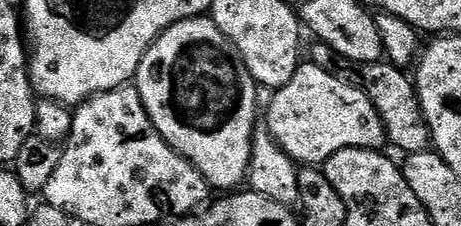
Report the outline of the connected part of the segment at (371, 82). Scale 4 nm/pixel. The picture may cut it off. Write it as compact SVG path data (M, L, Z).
M386 60L368 62L356 70L359 71L353 75L354 81L360 90L367 93L369 100L377 108L383 127L387 129L388 143L403 150L404 155L424 153L431 146L431 129L423 119L423 109L415 91L412 75L408 71L398 70Z

